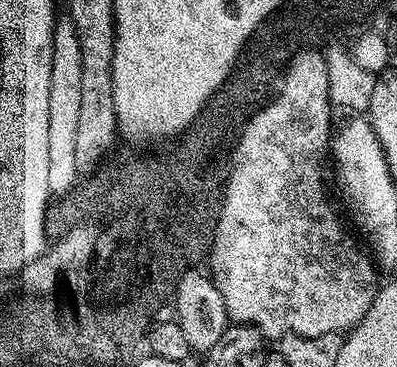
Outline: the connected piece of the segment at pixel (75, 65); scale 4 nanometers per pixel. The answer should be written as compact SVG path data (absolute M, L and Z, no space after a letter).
M68 18L58 19L57 26L53 30L53 57L51 58L51 94L50 109L48 111L47 131L47 186L54 197L68 197L72 193L79 179L79 173L75 166L75 134L79 123L79 105L81 105L81 83L83 82L83 54L79 50L79 38Z

